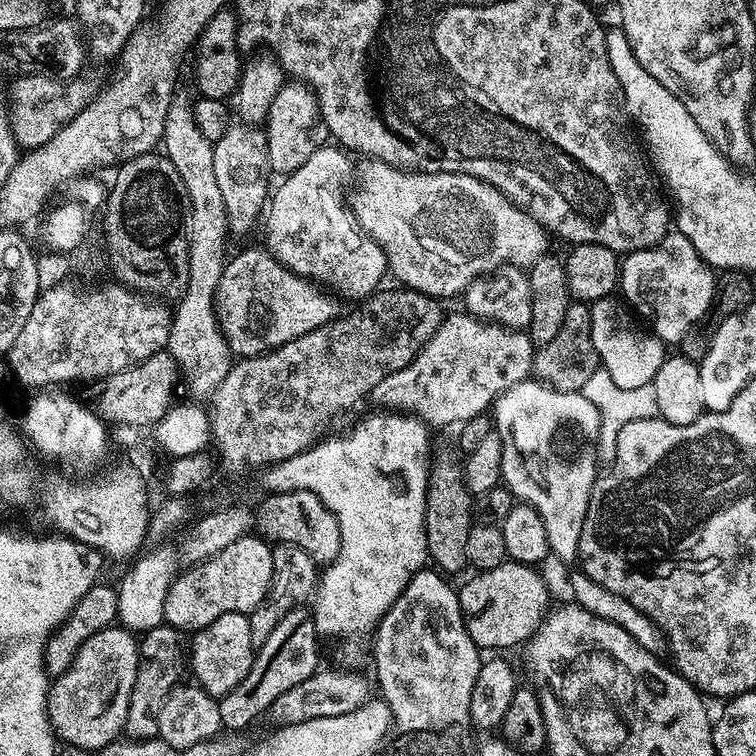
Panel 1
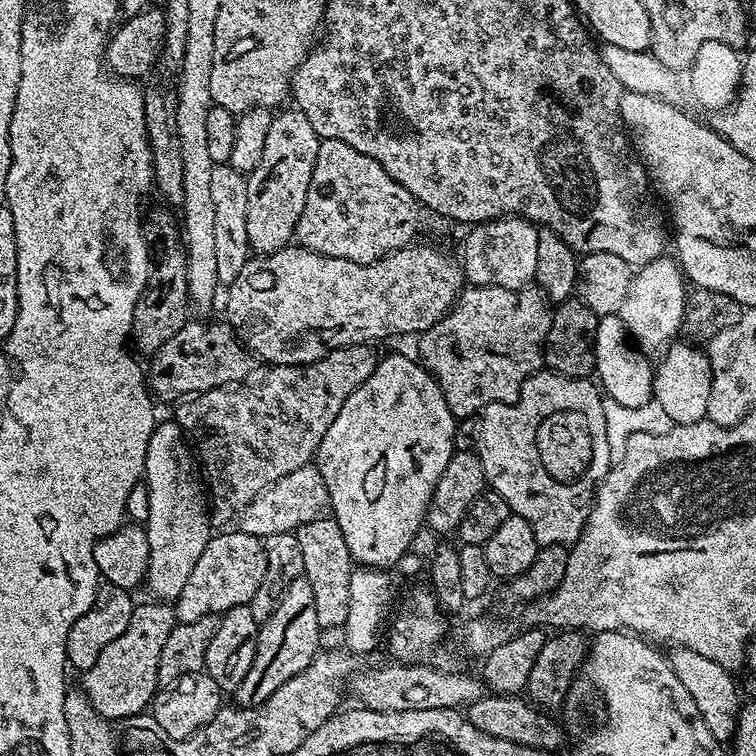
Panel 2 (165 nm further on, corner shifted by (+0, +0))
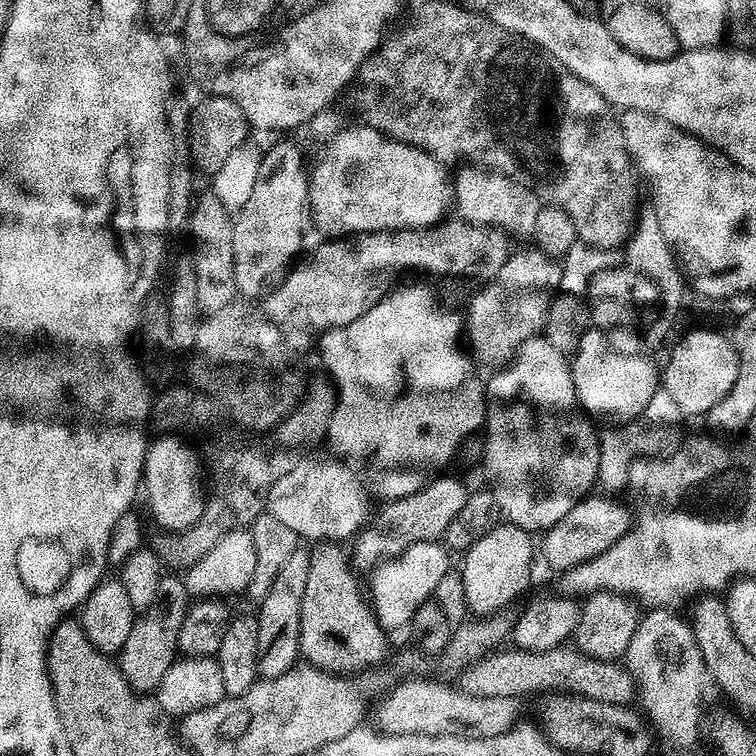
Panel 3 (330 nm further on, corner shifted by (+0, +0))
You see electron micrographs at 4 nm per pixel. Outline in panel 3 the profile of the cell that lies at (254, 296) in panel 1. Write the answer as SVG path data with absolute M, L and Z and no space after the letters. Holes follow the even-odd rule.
M452 219L433 224L430 228L361 232L347 238L329 239L313 256L305 255L284 279L267 293L263 301L265 304L262 305L263 311L268 319L273 320L278 326L278 330L287 338L293 349L301 350L300 348L308 348L311 344L313 347L317 337L330 331L331 328L341 328L354 322L354 318L362 318L366 310L370 310L383 296L388 295L394 284L392 279L402 275L403 272L429 272L432 276L449 276L452 280L465 280L466 283L472 284L471 286L487 284L508 261L510 255L508 233L501 232L499 228L484 228L481 224L467 224L465 220Z

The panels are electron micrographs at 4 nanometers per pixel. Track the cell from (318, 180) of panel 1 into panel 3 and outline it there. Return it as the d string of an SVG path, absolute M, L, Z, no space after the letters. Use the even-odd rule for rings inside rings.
M341 127L323 149L324 157L313 167L308 181L308 210L324 238L347 238L361 232L387 232L401 228L430 228L450 212L450 172L426 150L390 138L376 128Z

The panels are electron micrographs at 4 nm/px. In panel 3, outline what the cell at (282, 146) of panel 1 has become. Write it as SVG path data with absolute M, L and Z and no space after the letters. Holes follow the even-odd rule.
M288 138L277 139L280 141L272 149L264 152L262 166L258 166L258 182L254 182L254 191L232 225L234 276L236 290L241 297L260 295L263 297L273 285L284 279L290 265L301 255L300 243L304 240L304 220L306 224L310 216L308 210L310 172L307 167L304 169L303 150L284 139Z

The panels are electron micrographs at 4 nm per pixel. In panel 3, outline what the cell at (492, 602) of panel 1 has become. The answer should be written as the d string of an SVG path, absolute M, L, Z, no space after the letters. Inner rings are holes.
M608 494L596 495L585 496L583 500L576 503L574 510L570 510L570 514L566 514L566 518L562 518L562 522L558 522L543 533L544 560L556 571L556 574L563 574L582 562L590 562L598 558L606 550L610 550L610 546L614 546L618 538L622 538L632 529L634 512L631 507L627 508L629 507L627 503L619 504L616 501L619 499Z

